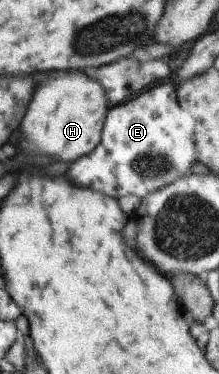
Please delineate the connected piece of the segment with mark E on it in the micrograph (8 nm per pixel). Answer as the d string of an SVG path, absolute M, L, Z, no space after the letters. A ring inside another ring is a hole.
M157 83L152 85L143 91L140 91L137 95L129 97L124 102L121 102L117 106L112 106L108 111L107 123L104 125L103 139L101 140L101 147L97 147L97 151L93 151L93 155L85 155L85 159L79 159L77 163L73 163L73 167L69 169L69 179L79 185L79 187L89 187L89 189L95 189L95 191L101 191L105 195L111 195L111 197L123 197L124 195L137 195L137 197L145 197L152 194L154 191L160 190L167 184L177 181L181 176L188 176L191 174L191 165L197 161L194 154L194 145L192 137L193 117L189 110L182 108L176 98L176 87L171 83Z

